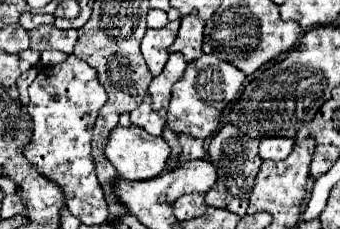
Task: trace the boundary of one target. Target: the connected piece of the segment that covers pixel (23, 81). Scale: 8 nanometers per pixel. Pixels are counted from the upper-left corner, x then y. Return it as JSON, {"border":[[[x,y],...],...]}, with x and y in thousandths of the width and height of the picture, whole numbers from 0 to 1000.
{"border":[[[94,293],[94,301],[82,301],[76,319],[65,319],[59,336],[53,336],[53,354],[47,354],[47,371],[53,371],[53,389],[59,389],[59,424],[53,424],[53,441],[59,450],[82,450],[82,371],[106,345],[106,328],[112,328],[112,293]]]}

